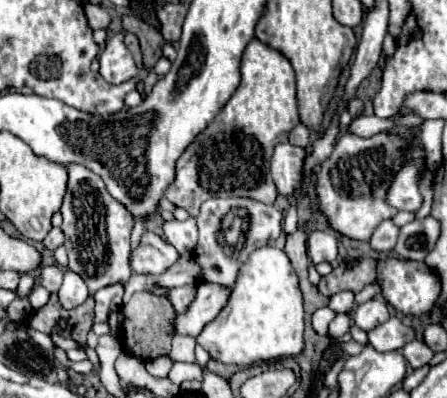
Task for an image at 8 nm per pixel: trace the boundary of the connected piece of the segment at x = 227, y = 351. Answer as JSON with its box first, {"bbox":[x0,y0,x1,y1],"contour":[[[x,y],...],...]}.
{"bbox":[198,248,304,366],"contour":[[[258,248],[244,262],[228,304],[198,334],[198,344],[222,364],[250,366],[260,360],[296,356],[304,348],[304,310],[298,276],[284,250]]]}

